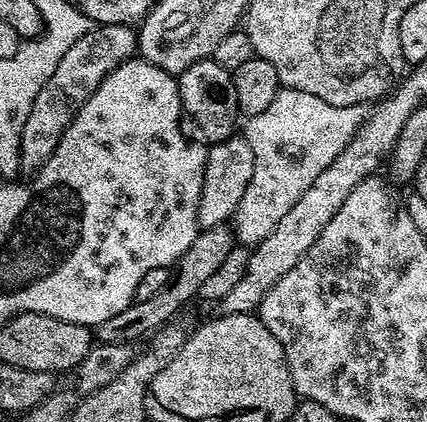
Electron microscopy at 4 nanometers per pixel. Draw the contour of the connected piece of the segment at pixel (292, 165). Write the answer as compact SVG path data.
M279 88L271 106L257 116L249 118L246 123L244 136L252 148L253 173L252 181L232 218L235 238L246 247L253 247L262 242L288 213L289 208L296 205L296 200L308 191L308 187L316 181L316 176L320 175L320 172L324 171L351 142L367 116L366 105L336 107L335 104L326 103L324 99L306 91Z

